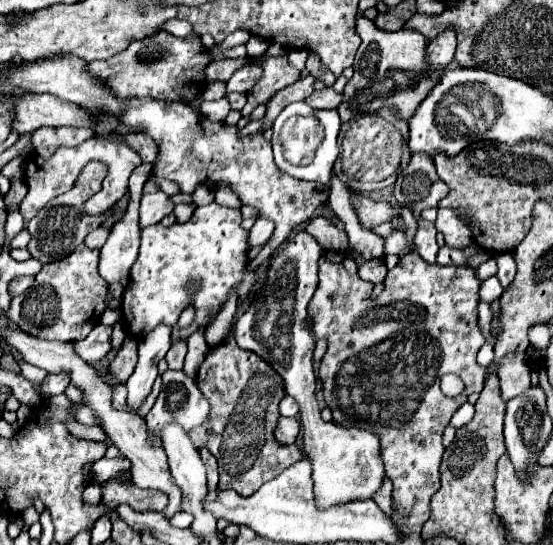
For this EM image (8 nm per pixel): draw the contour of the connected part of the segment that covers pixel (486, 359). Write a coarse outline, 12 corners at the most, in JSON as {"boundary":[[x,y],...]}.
{"boundary":[[484,343],[478,351],[477,362],[488,367],[494,359],[494,347]]}

